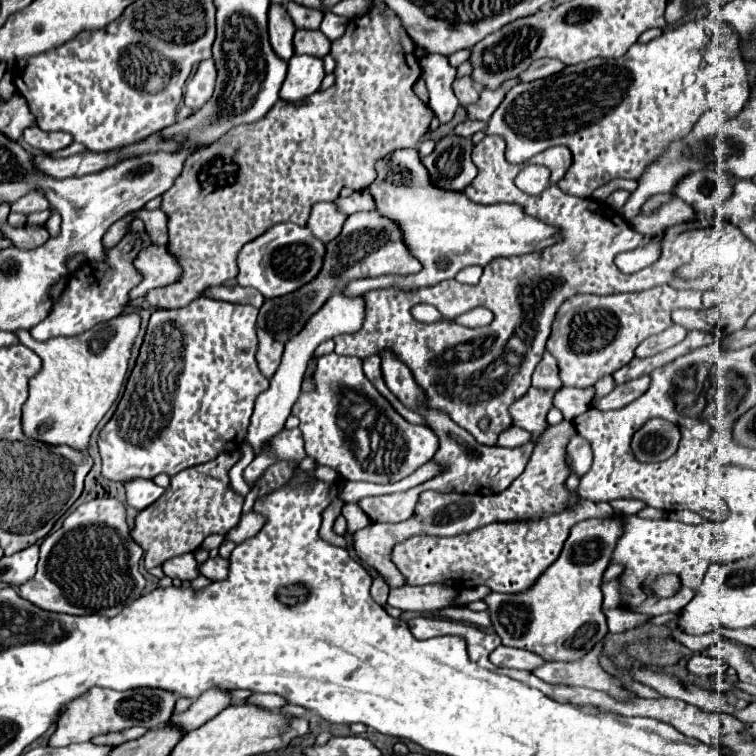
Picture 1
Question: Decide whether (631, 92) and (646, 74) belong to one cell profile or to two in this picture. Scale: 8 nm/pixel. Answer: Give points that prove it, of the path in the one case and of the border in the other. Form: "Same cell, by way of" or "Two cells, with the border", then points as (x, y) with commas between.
Same cell, by way of (637, 84)

